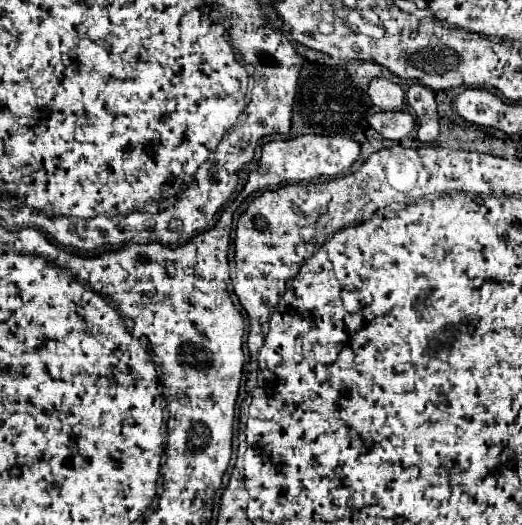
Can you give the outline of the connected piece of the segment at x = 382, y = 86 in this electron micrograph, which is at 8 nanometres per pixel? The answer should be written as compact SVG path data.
M373 78L369 82L367 94L379 111L400 110L403 106L403 98L405 98L405 92L401 90L399 84L381 80L381 78Z

